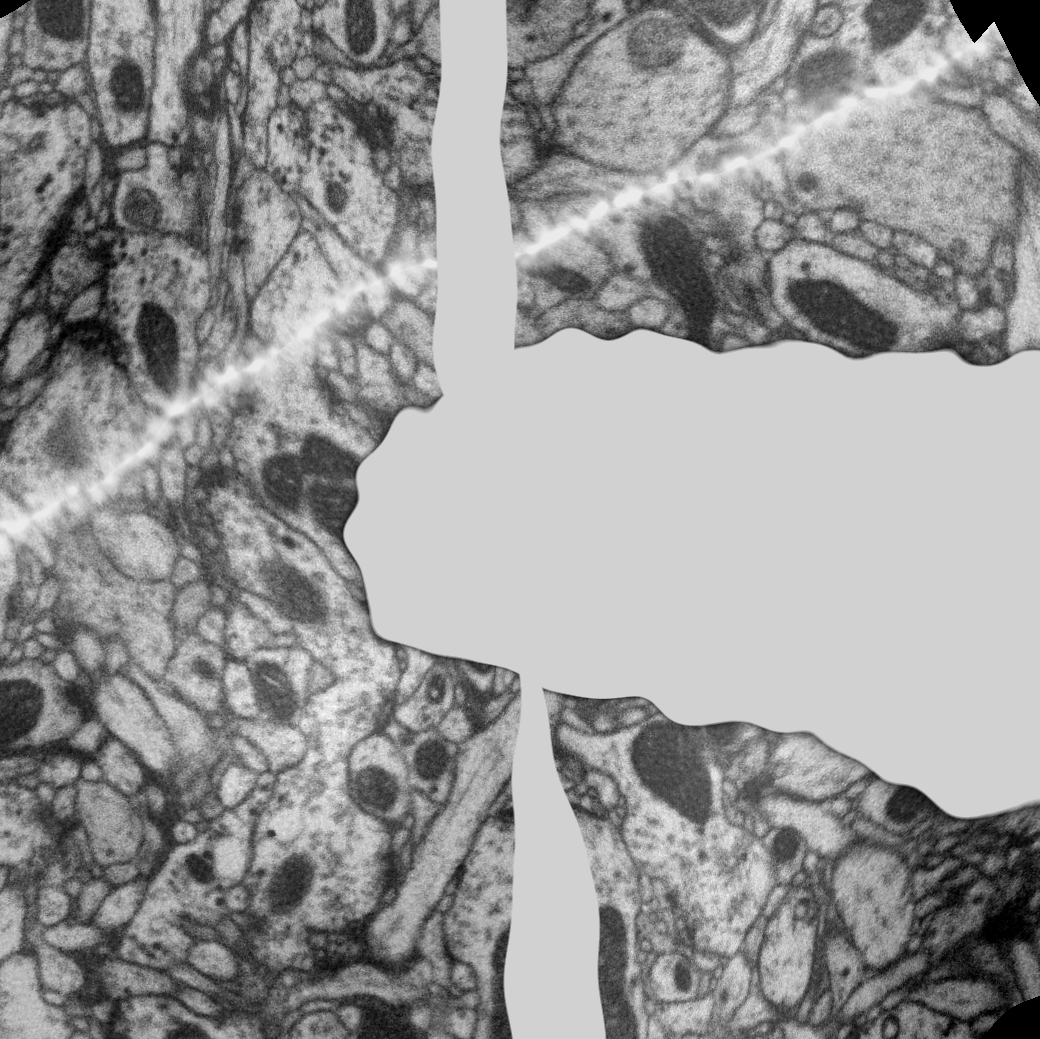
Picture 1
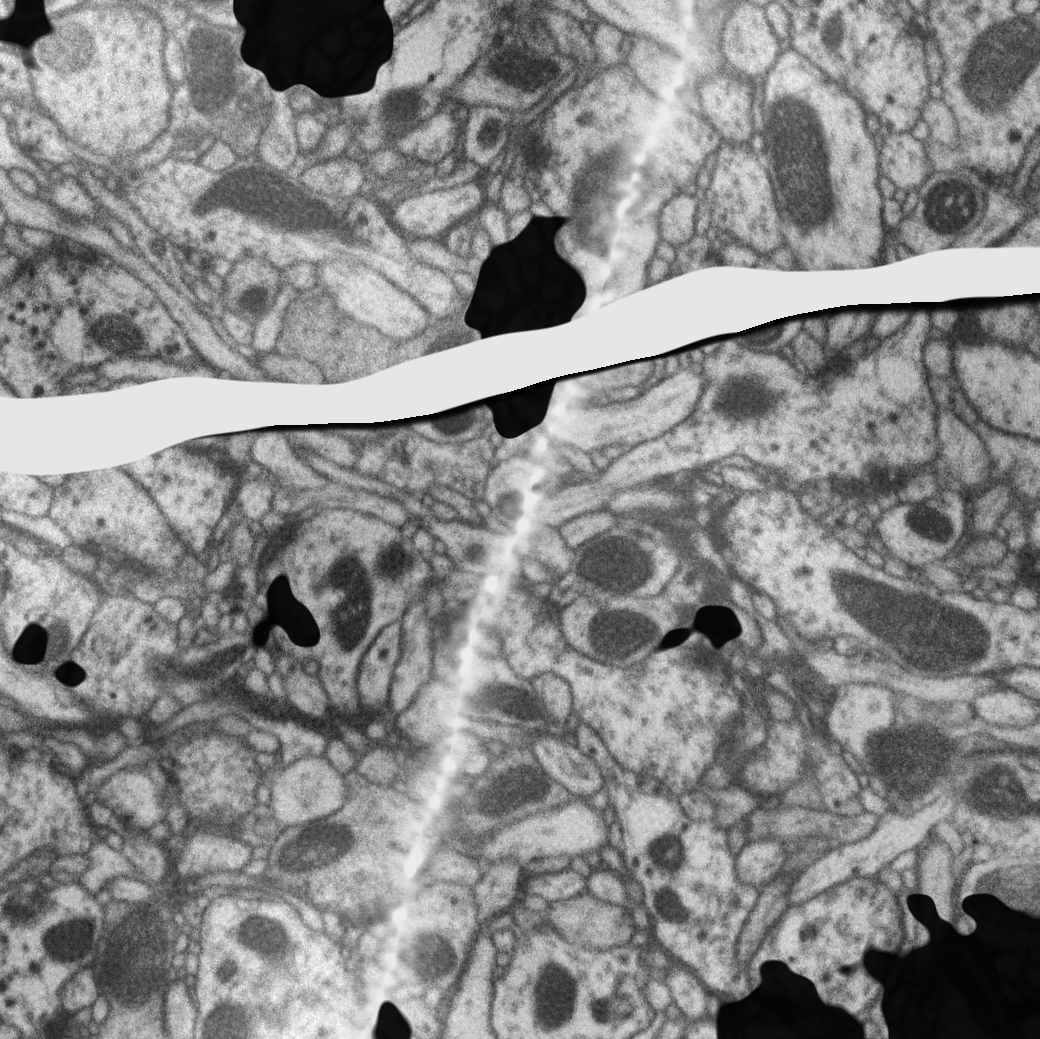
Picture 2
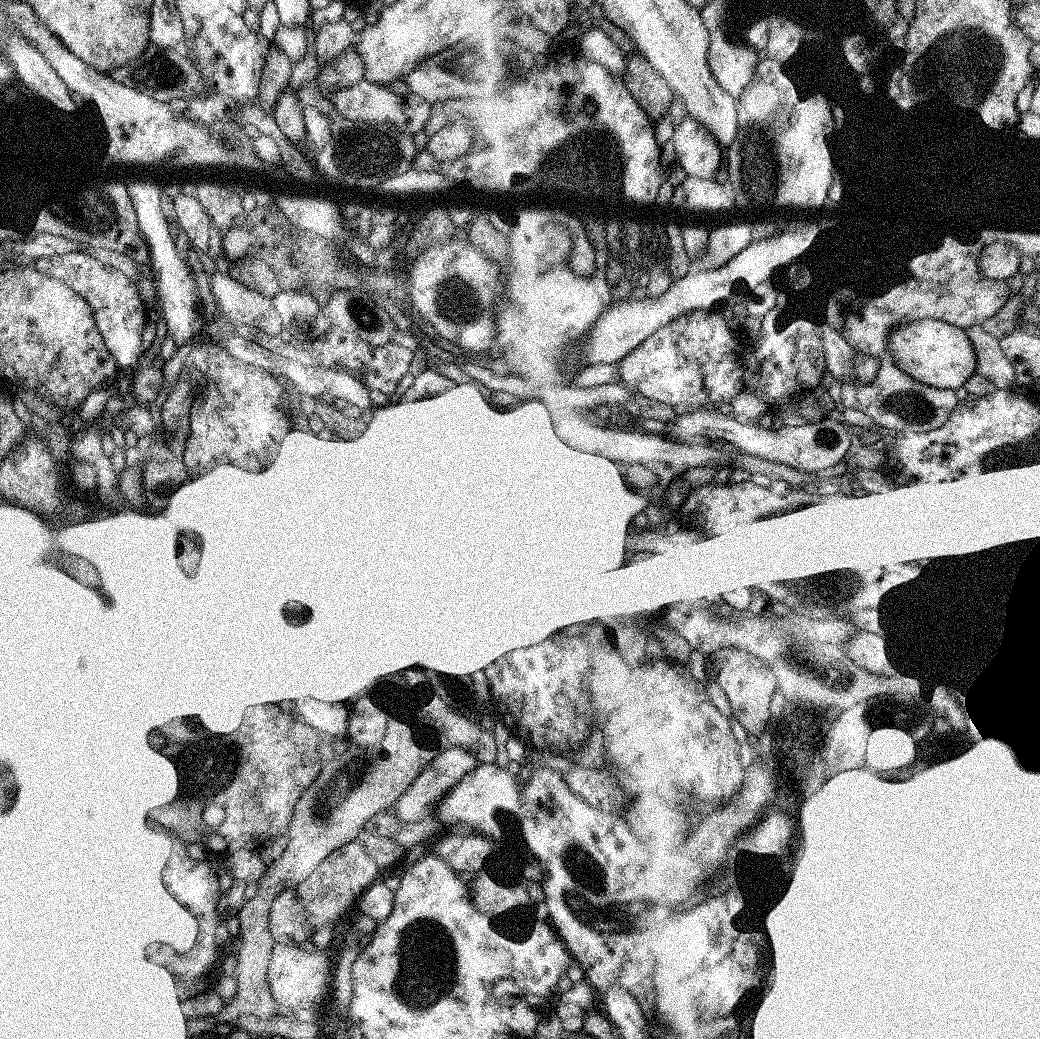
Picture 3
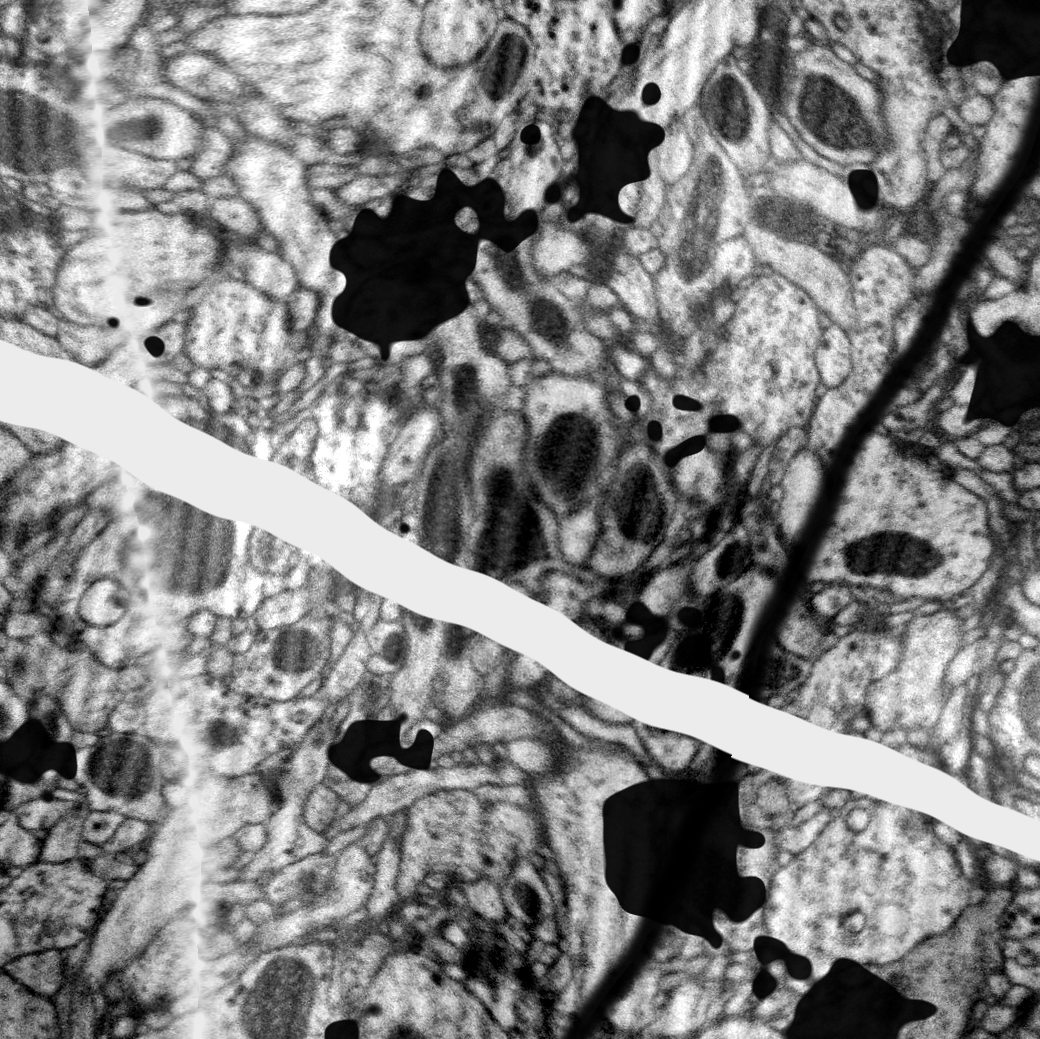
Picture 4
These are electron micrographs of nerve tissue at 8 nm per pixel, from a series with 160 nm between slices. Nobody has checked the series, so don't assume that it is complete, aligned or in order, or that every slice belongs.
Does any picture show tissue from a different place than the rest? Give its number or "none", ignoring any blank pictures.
none

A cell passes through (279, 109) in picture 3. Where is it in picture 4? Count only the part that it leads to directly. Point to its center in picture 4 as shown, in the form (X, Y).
(131, 832)

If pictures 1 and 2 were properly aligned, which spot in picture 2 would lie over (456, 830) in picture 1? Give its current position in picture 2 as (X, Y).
(697, 571)

